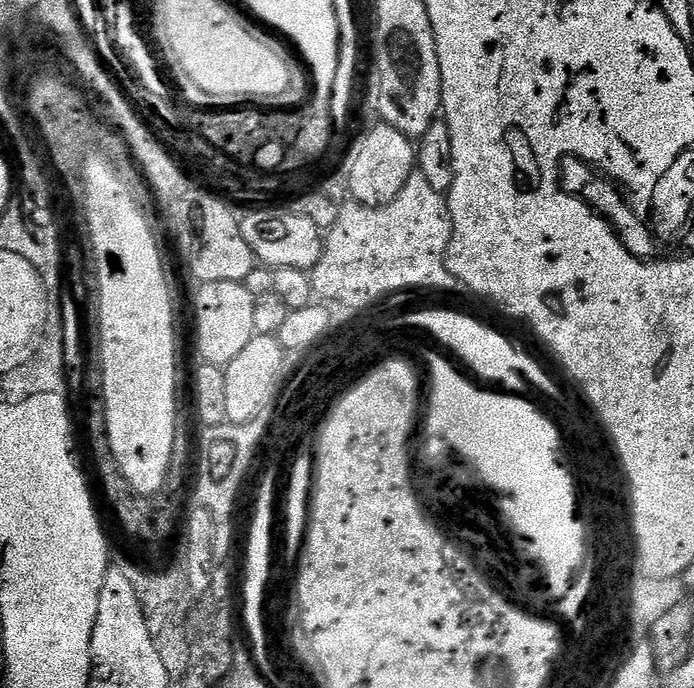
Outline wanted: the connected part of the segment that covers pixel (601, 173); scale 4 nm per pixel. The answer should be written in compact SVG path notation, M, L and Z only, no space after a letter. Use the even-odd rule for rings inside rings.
M564 155L559 162L559 190L562 193L573 193L579 200L585 202L596 202L596 199L600 199L600 204L598 203L600 215L612 227L618 242L622 242L622 246L626 246L630 254L634 254L639 260L646 261L651 261L657 255L658 236L649 217L636 214L636 204L628 197L631 195L624 181L609 173L595 159L587 161L578 159L574 155Z

